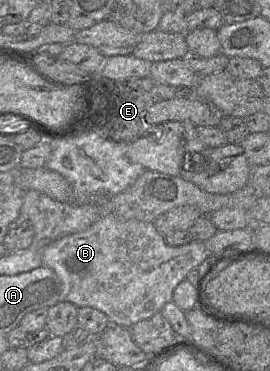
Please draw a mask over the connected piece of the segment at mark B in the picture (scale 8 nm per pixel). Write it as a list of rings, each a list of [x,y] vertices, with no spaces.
[[[106,215],[86,230],[63,236],[59,239],[51,241],[43,245],[42,264],[55,271],[61,281],[61,301],[67,301],[76,307],[92,307],[105,313],[110,324],[120,325],[131,328],[137,322],[150,319],[157,312],[161,312],[163,306],[172,301],[173,292],[176,286],[186,279],[187,274],[200,264],[202,264],[208,256],[204,241],[192,240],[187,244],[179,246],[171,246],[165,242],[163,235],[156,229],[153,222],[140,221],[136,219],[121,219],[114,215]]]

